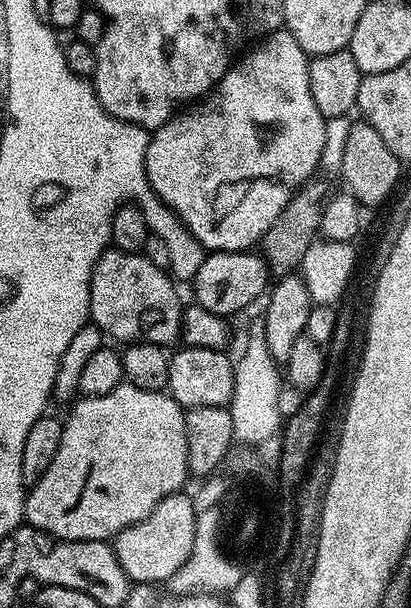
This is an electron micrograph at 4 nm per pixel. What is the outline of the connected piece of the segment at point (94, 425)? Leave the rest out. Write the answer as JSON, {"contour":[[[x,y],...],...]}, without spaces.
{"contour":[[[121,383],[106,395],[81,396],[72,407],[64,421],[62,443],[58,443],[54,463],[27,490],[24,498],[27,524],[58,541],[108,541],[126,527],[146,519],[166,495],[185,488],[184,480],[190,477],[185,410],[167,392],[142,391],[142,387]]]}

